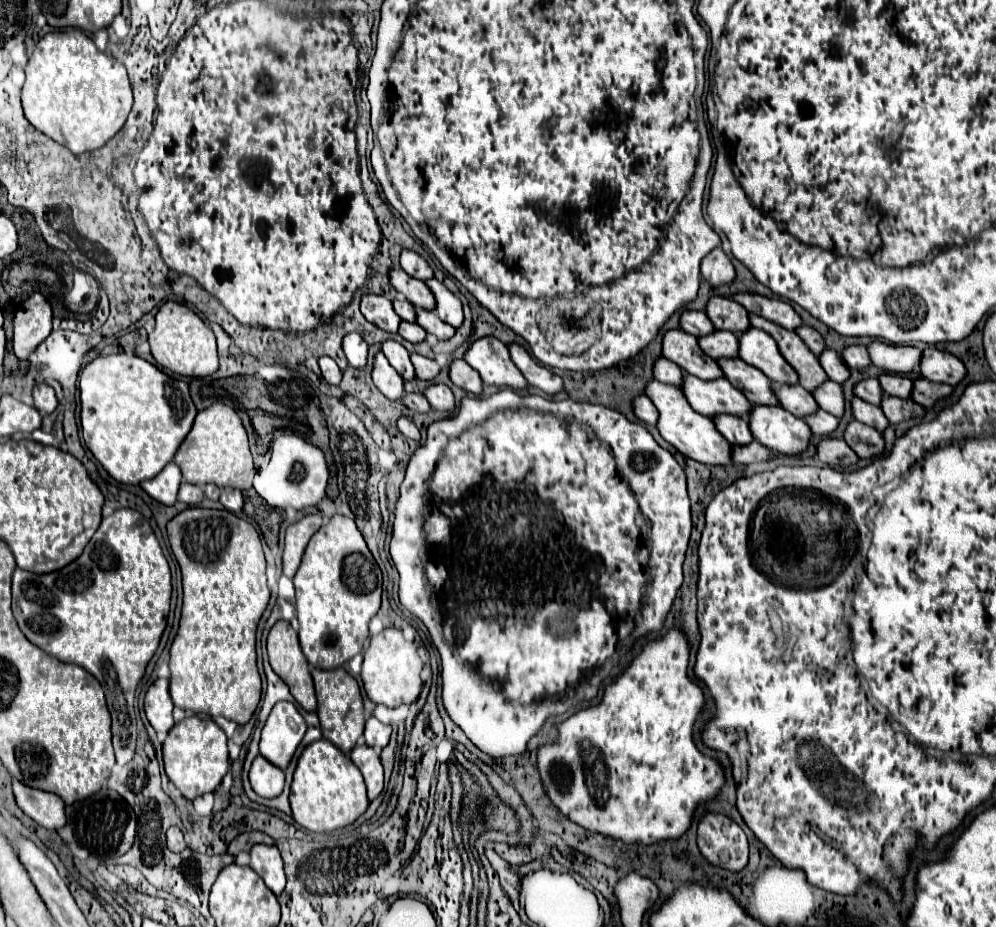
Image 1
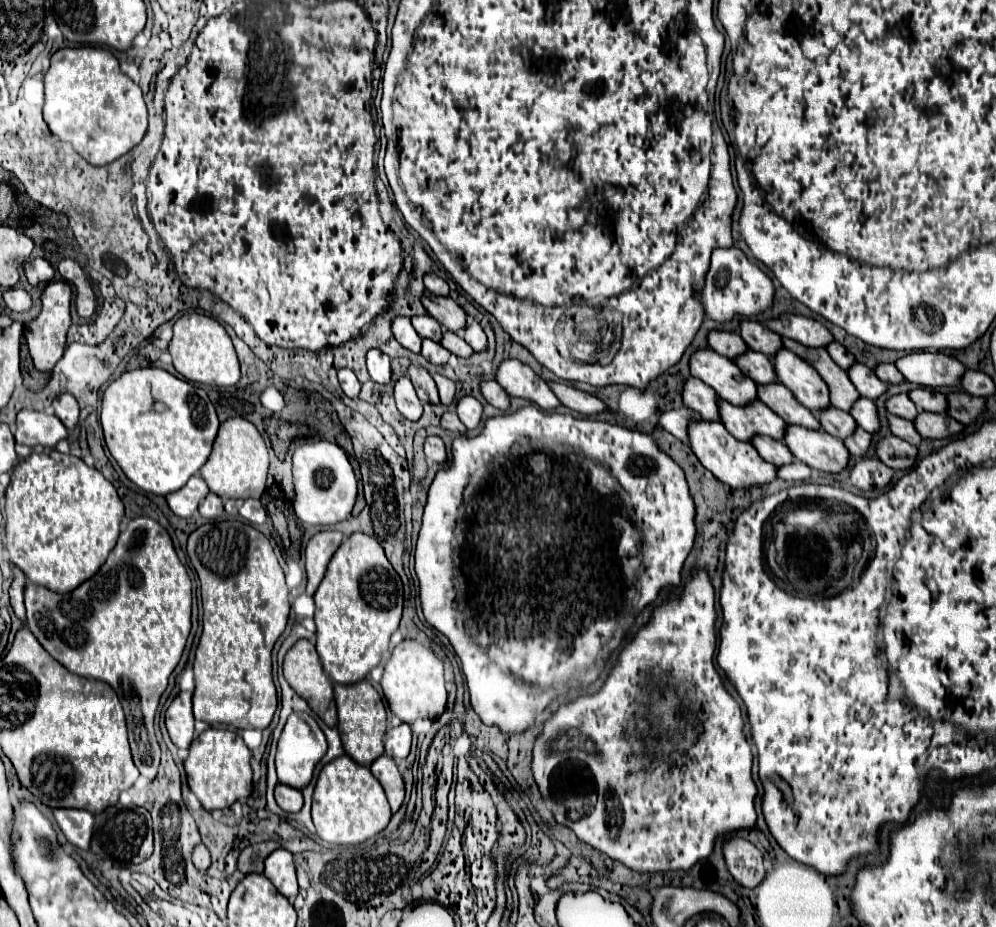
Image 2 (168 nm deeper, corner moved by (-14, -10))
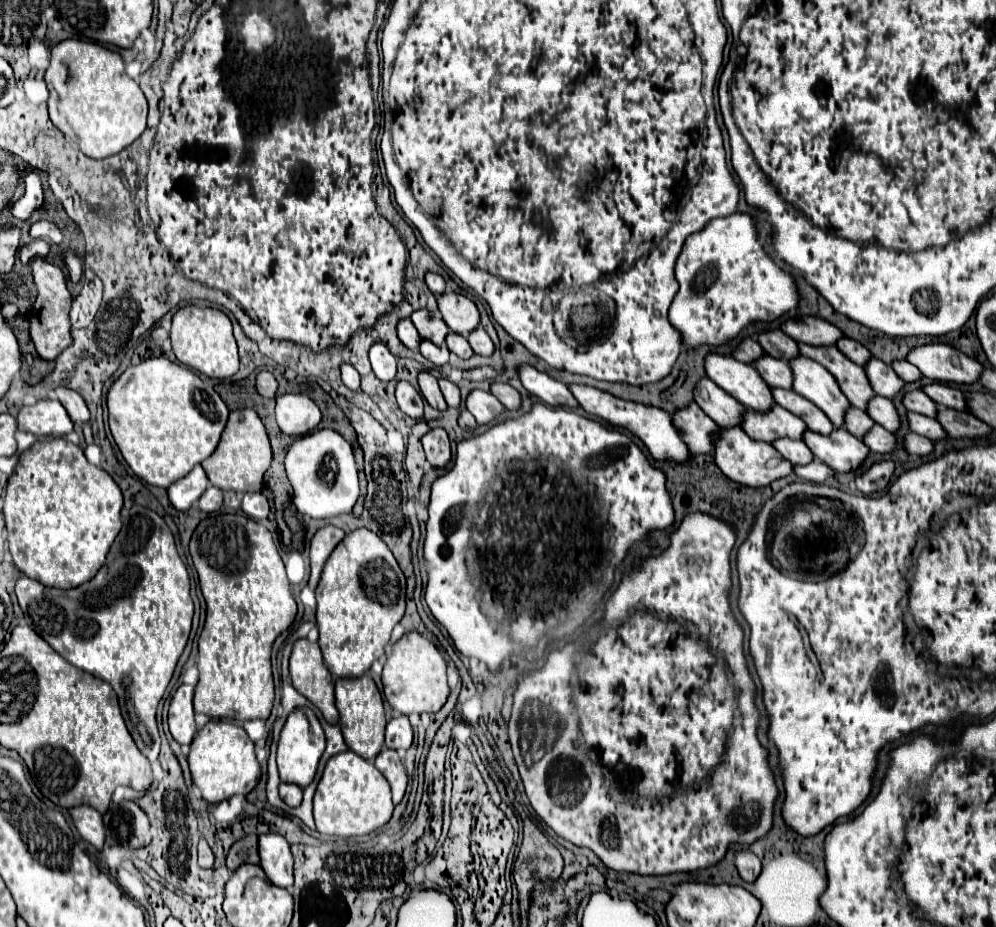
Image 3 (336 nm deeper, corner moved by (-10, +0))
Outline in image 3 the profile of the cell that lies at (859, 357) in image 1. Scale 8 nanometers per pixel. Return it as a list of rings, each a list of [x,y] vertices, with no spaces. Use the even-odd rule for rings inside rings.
[[[896,360],[892,364],[892,368],[896,370],[896,374],[904,380],[904,382],[916,382],[922,378],[922,374],[918,372],[918,368],[914,364],[910,364],[908,360]]]

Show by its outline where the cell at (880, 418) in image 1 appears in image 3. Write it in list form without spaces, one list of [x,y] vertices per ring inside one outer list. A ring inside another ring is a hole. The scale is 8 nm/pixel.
[[[908,412],[908,422],[910,422],[910,430],[916,434],[922,434],[930,440],[944,440],[948,438],[948,434],[944,434],[944,428],[940,426],[938,420],[916,414],[916,412]]]

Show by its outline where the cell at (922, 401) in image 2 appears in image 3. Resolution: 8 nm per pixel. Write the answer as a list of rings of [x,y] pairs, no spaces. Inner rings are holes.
[[[930,384],[930,386],[924,386],[922,390],[940,406],[948,406],[954,410],[968,410],[966,396],[958,388],[950,388],[946,384]]]

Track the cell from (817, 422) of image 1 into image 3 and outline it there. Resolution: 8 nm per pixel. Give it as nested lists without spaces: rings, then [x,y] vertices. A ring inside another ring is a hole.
[[[876,424],[866,436],[864,436],[864,444],[878,454],[888,454],[896,448],[896,436],[888,430],[884,430],[880,424]]]

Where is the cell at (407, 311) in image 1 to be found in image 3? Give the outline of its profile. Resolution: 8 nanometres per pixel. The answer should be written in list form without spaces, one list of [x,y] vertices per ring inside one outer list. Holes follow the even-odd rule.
[[[416,310],[412,314],[412,322],[416,326],[416,330],[420,332],[420,336],[424,340],[430,340],[434,342],[436,346],[444,346],[444,338],[446,334],[450,332],[446,328],[446,322],[436,314],[436,312],[430,312],[430,310]]]

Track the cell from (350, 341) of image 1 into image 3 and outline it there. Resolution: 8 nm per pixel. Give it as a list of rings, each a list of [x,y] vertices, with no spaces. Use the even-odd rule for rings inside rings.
[[[374,344],[370,348],[370,362],[372,362],[372,370],[374,374],[384,380],[390,382],[396,376],[396,358],[390,354],[390,350],[384,344]]]

